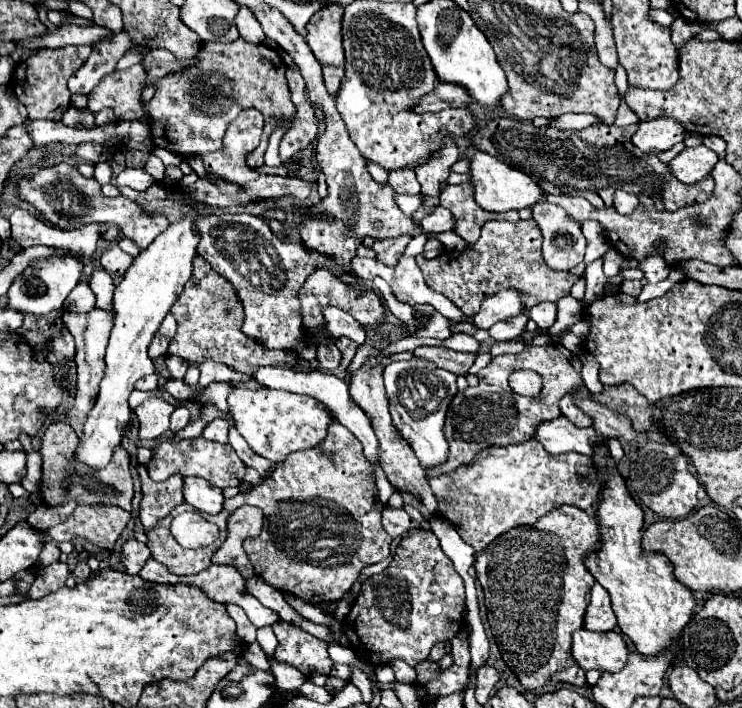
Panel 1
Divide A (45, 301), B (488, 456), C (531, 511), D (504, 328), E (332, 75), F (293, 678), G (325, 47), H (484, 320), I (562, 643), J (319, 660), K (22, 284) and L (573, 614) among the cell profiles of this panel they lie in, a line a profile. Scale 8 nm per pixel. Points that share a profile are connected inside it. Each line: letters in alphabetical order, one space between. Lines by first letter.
A K
B C
D
E
F
G
H
I L
J

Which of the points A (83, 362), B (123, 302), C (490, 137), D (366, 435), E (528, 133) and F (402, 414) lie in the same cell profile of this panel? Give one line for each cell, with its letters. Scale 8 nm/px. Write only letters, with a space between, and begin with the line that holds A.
A
B
C E
D
F

